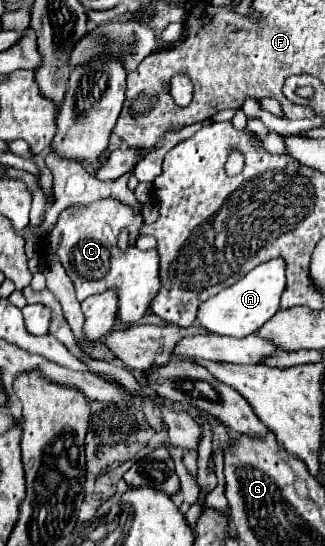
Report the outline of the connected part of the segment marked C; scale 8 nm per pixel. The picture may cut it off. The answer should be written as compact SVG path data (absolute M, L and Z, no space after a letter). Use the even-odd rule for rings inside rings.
M113 197L97 199L89 205L71 205L59 215L57 223L43 237L43 241L39 241L39 255L43 259L59 259L67 275L73 279L77 301L83 301L91 293L101 293L103 289L117 287L121 321L137 323L161 289L157 249L141 251L136 245L143 224L141 213ZM121 229L127 229L129 233L129 247L125 251L117 245Z

